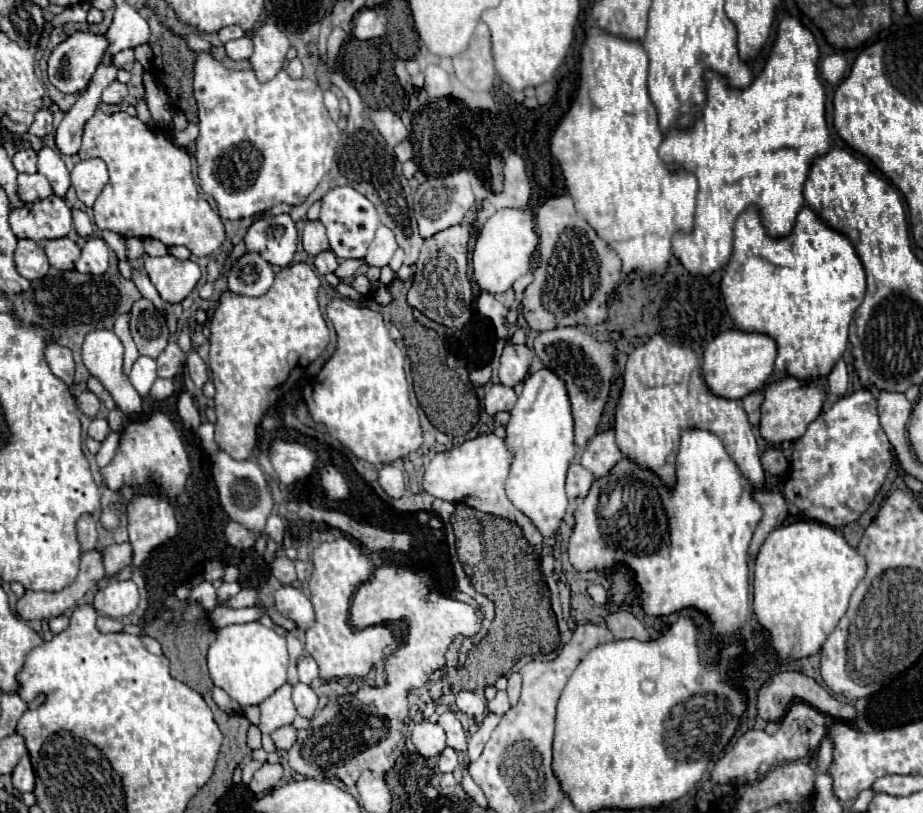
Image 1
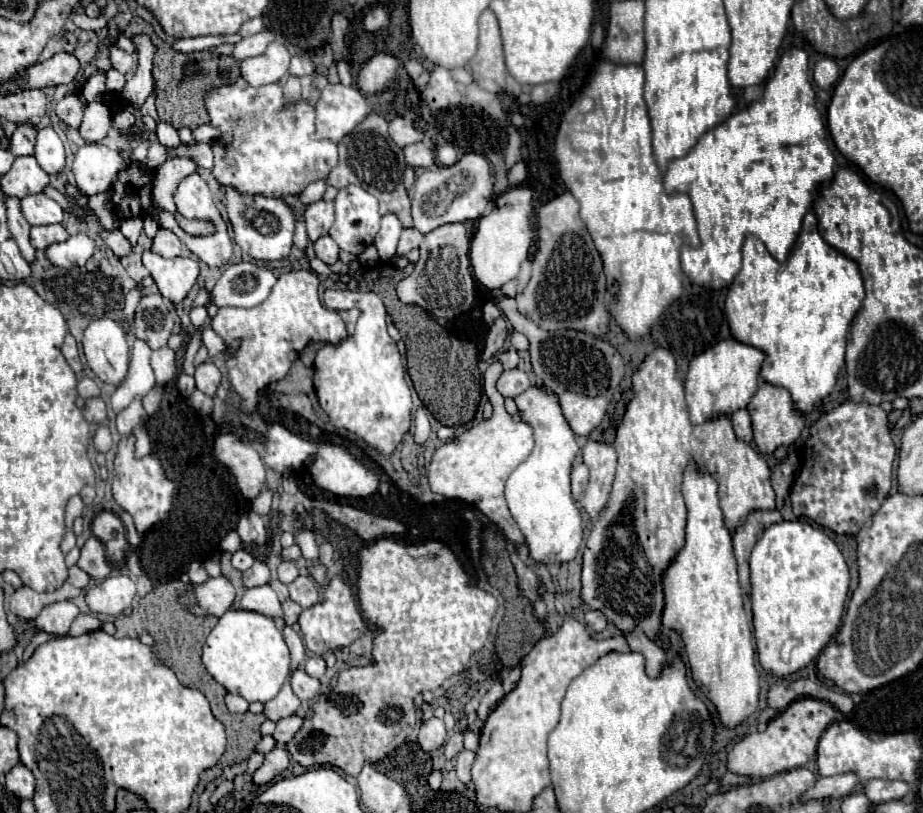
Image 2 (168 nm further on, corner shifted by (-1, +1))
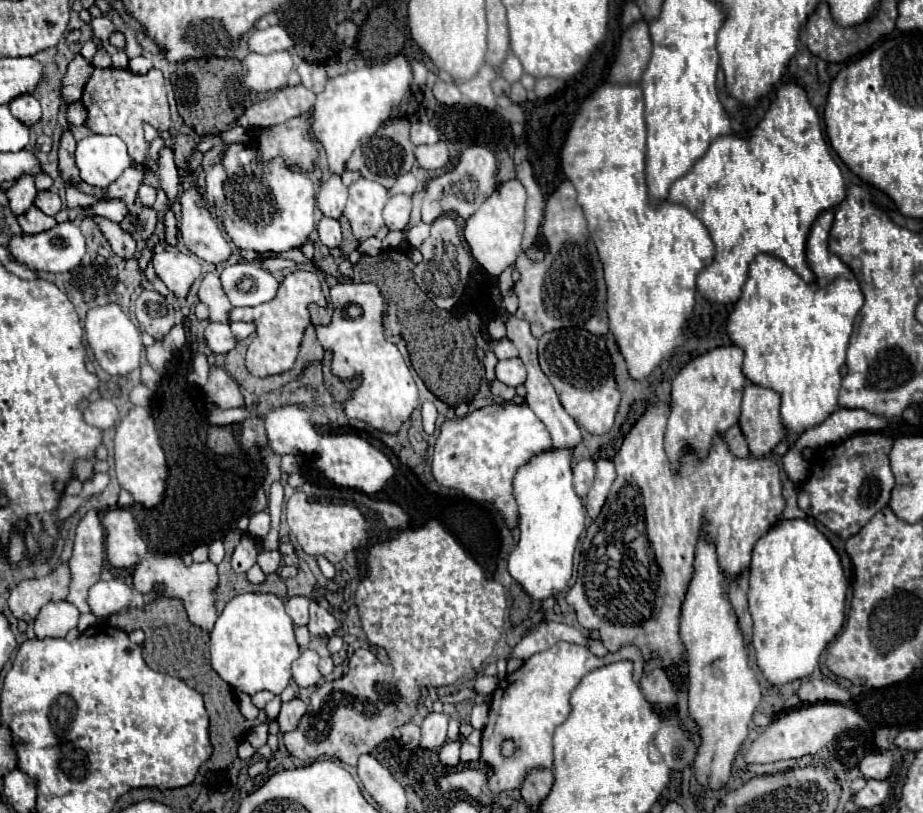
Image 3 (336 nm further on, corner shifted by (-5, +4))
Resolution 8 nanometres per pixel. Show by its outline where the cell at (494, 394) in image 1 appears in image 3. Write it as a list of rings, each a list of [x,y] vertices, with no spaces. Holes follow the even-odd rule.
[[[509,358],[509,360],[499,360],[495,368],[497,380],[501,380],[507,386],[519,386],[525,382],[525,366],[521,358]]]

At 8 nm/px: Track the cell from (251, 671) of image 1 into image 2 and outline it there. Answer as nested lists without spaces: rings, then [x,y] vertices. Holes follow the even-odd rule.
[[[229,609],[219,617],[203,645],[203,663],[217,683],[249,703],[267,703],[279,693],[283,681],[289,677],[289,649],[281,629],[275,627],[271,617],[241,609]]]

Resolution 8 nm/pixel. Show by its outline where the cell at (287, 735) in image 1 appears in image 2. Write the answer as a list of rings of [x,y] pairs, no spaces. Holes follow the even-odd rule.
[[[293,715],[293,717],[285,717],[285,719],[279,719],[277,721],[277,729],[273,733],[273,739],[279,743],[279,745],[287,745],[295,733],[301,729],[303,725],[303,719],[299,715]]]

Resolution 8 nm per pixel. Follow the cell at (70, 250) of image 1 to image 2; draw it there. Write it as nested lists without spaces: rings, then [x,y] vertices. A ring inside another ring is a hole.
[[[45,225],[45,227],[33,227],[31,233],[31,245],[37,251],[45,251],[47,245],[59,243],[59,241],[67,241],[69,233],[65,231],[63,225]]]

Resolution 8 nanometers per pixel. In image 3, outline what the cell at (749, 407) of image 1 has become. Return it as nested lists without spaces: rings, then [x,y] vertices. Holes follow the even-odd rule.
[[[733,426],[725,432],[725,442],[727,442],[731,454],[735,454],[737,458],[747,458],[749,456],[749,448],[747,448],[745,436],[741,434],[739,426]]]

